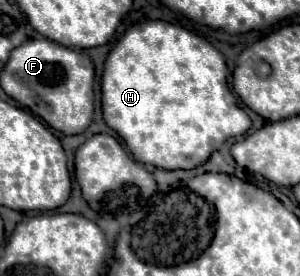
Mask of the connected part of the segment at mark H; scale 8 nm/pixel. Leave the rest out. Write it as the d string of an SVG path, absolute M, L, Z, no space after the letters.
M147 20L133 24L108 53L102 73L104 121L128 145L134 159L160 169L194 169L228 139L244 135L252 121L228 87L224 57L204 37L166 21Z

